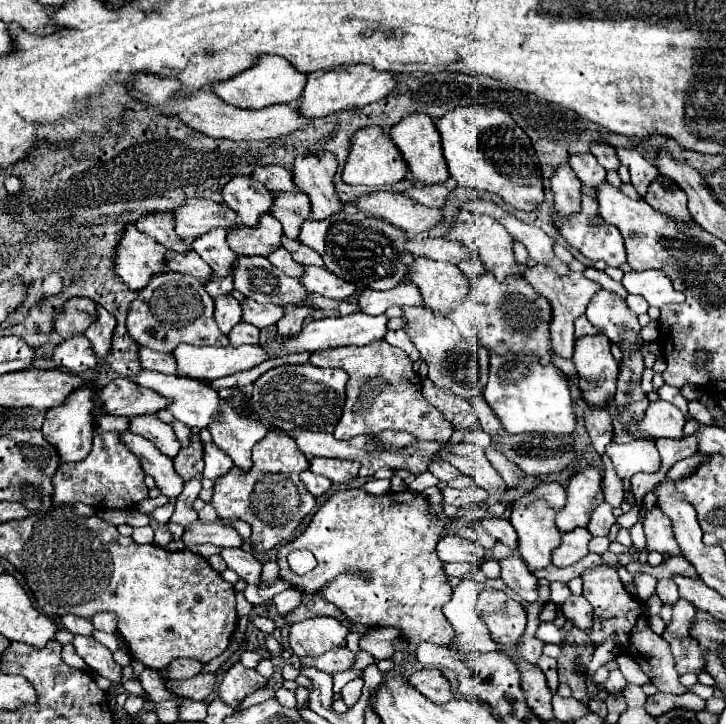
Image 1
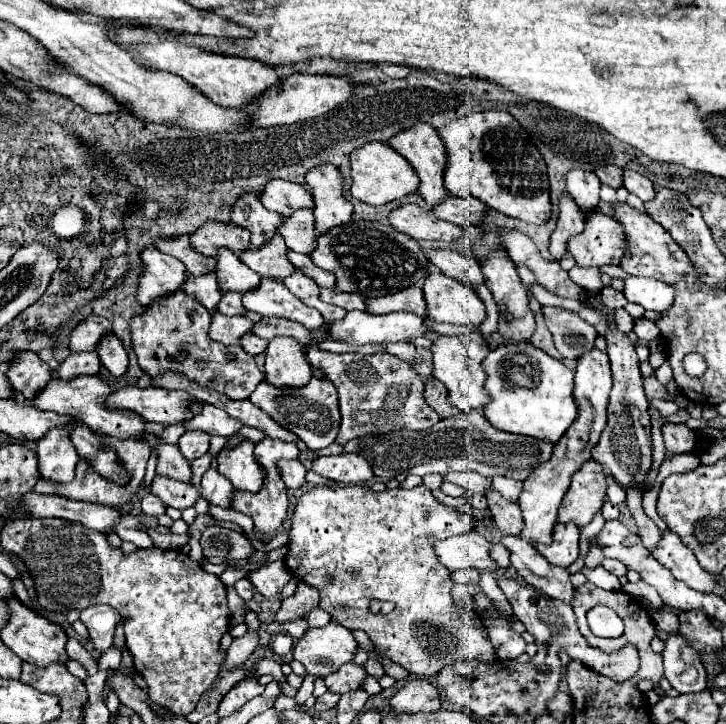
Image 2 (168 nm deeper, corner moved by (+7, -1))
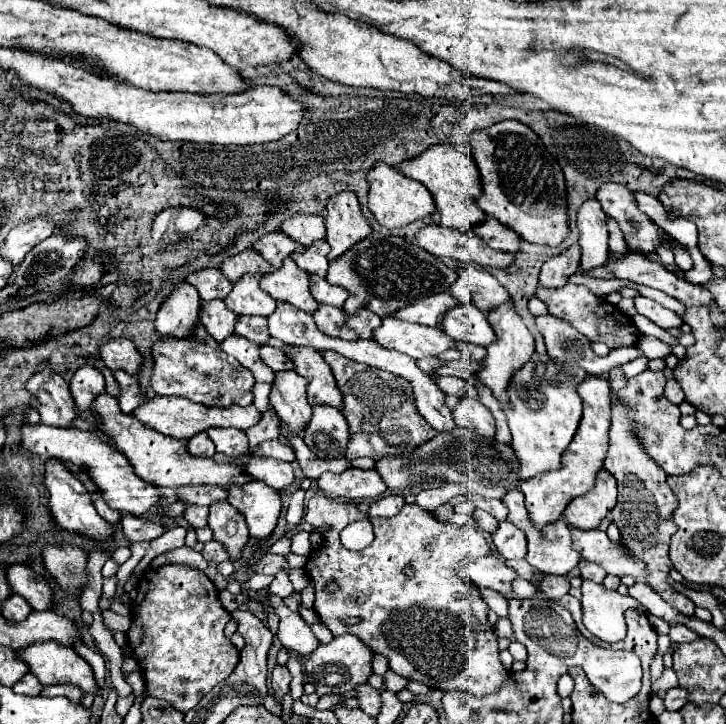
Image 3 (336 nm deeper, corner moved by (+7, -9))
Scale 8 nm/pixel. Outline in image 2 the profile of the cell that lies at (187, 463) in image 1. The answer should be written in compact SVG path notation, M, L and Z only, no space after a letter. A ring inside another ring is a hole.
M185 431L177 445L181 455L191 463L209 451L209 435L203 431Z

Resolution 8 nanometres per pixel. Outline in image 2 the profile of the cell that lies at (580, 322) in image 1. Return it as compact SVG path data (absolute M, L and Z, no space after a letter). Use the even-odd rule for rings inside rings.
M543 307L543 315L555 347L565 359L577 359L585 351L593 349L597 331L577 313L559 307Z

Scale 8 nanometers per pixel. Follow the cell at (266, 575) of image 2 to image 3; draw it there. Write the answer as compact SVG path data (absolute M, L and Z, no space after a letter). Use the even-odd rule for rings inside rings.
M269 595L269 605L275 609L275 613L281 617L279 623L279 631L277 637L283 643L283 647L301 653L303 657L311 655L311 651L315 651L315 647L319 647L321 643L317 641L317 637L313 635L311 627L303 621L303 617L299 613L293 613L287 609L287 605L283 603L281 597L277 595Z

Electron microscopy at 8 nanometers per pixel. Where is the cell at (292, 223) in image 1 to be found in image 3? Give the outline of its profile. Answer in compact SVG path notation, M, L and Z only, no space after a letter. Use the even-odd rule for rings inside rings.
M317 241L313 243L311 247L307 247L303 253L293 253L291 259L307 273L311 275L319 275L321 279L325 279L327 275L327 267L329 267L329 261L327 261L327 255L329 255L331 247L327 241Z

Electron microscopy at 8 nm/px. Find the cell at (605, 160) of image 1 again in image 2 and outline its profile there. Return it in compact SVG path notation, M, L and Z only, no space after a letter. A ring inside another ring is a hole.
M599 165L595 175L601 179L601 183L605 185L611 185L613 189L617 189L621 183L623 183L623 169L621 167L615 167L615 165Z

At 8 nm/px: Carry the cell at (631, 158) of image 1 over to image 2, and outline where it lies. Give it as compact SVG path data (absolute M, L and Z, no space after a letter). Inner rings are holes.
M625 169L625 173L623 173L623 185L625 185L625 189L629 193L637 195L641 201L649 201L653 197L653 183L645 175L641 175L637 171Z

